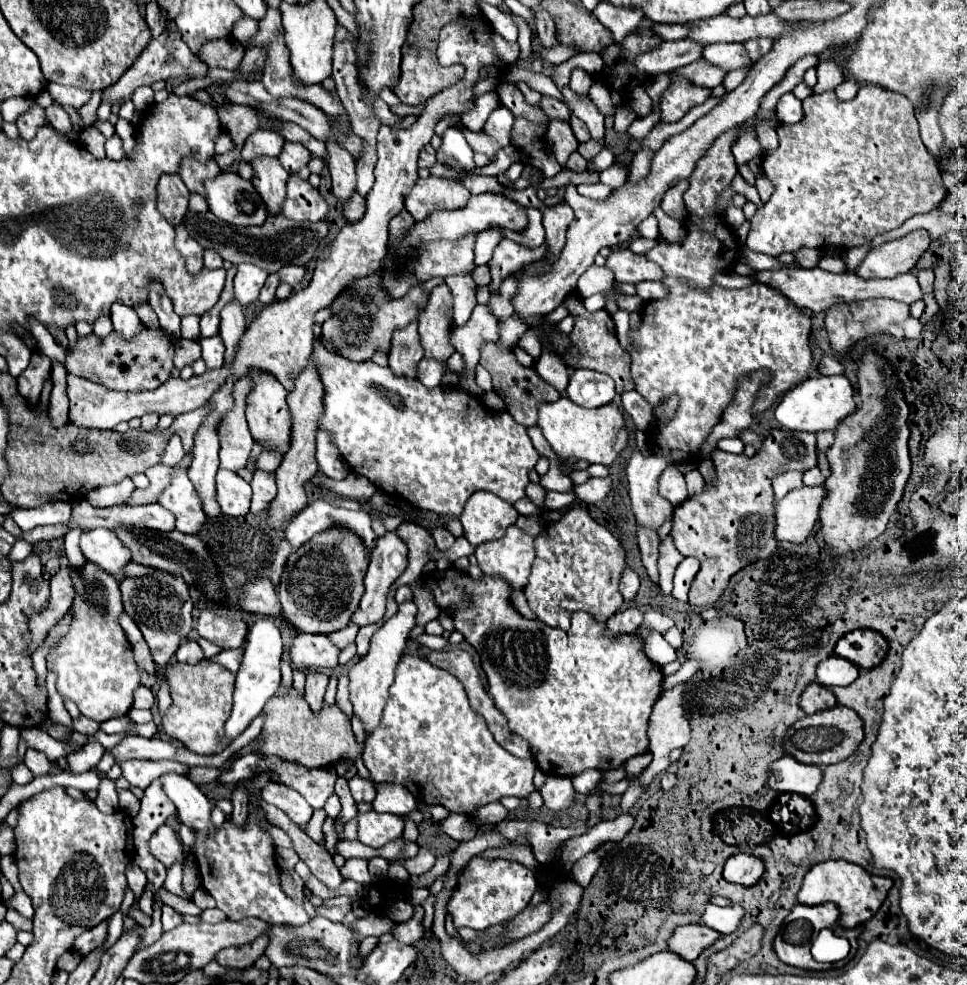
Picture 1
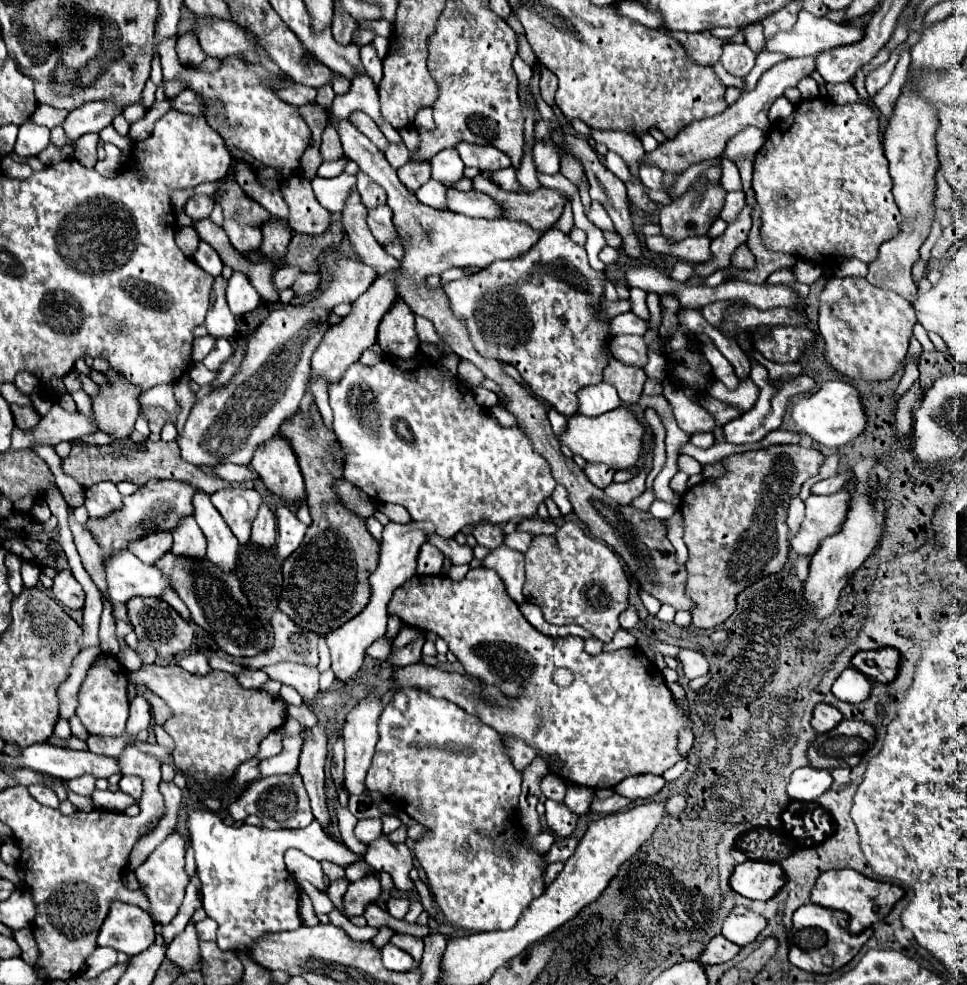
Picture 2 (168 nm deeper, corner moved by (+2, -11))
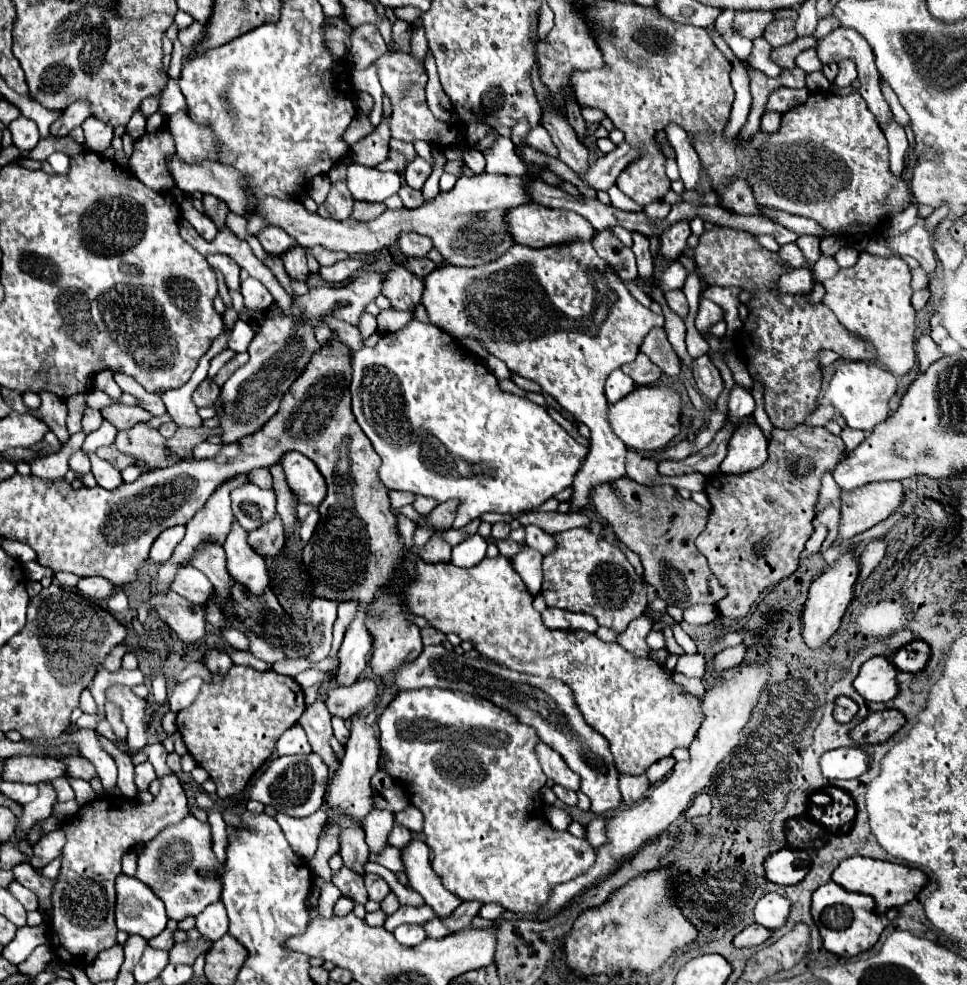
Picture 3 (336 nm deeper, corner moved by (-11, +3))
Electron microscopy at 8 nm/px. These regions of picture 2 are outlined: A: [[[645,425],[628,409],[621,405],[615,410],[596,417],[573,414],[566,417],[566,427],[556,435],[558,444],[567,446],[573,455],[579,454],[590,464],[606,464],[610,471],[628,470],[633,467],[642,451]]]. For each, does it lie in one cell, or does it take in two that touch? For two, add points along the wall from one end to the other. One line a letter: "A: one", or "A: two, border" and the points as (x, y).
A: one

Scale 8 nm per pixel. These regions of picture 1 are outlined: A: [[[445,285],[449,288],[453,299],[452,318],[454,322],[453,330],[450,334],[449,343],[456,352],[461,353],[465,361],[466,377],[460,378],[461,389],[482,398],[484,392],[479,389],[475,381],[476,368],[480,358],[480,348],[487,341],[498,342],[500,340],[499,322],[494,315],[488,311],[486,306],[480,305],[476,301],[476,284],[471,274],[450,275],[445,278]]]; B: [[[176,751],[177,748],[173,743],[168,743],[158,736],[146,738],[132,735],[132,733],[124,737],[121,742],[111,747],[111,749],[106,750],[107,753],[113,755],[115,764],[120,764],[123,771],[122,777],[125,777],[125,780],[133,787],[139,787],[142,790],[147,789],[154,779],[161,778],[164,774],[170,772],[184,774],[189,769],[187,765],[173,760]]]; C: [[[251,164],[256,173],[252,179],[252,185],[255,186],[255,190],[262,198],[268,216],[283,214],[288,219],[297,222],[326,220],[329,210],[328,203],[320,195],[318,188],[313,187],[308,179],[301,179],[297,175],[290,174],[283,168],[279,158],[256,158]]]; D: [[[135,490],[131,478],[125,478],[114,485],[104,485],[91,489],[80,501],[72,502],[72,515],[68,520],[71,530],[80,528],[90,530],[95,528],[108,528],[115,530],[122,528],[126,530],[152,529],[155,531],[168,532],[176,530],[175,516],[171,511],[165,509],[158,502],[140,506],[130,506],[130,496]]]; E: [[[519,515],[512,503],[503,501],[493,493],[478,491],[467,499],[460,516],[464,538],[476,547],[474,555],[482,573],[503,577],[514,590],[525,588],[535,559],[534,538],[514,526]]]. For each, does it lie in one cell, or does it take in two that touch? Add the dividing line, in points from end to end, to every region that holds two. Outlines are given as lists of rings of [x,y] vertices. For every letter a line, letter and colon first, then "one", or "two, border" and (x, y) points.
A: two, border (477, 303), (466, 322), (454, 326)
B: two, border (172, 760), (129, 758), (120, 764)
C: two, border (290, 174), (286, 179), (285, 196), (281, 208), (282, 213)
D: two, border (83, 500), (97, 507), (128, 503)
E: two, border (513, 526), (511, 525), (499, 538), (481, 542), (476, 547)

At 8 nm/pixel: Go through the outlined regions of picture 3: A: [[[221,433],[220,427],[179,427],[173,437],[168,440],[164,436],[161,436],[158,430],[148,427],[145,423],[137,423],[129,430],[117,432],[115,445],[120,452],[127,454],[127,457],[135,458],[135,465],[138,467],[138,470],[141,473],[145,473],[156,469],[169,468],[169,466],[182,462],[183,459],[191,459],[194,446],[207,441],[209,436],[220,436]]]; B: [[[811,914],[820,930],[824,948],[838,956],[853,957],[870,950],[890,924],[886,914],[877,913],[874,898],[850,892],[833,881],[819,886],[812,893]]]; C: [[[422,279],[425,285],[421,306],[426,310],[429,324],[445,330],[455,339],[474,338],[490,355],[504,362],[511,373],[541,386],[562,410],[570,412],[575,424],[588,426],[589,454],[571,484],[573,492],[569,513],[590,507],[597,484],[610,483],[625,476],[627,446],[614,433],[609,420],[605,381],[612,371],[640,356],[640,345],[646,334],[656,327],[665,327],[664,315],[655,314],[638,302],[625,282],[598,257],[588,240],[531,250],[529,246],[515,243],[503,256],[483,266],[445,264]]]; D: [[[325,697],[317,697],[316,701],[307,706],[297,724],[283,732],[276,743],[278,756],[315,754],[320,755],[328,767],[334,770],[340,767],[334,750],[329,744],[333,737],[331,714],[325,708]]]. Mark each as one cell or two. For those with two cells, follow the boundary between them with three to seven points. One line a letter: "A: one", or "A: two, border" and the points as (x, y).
A: two, border (168, 440), (168, 448), (182, 459)
B: one
C: one
D: two, border (298, 722), (305, 732), (313, 751)

